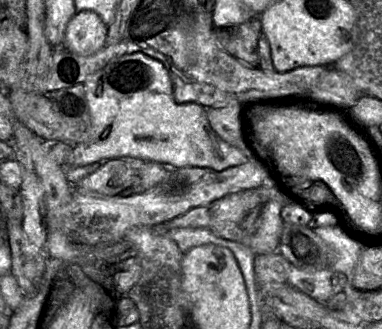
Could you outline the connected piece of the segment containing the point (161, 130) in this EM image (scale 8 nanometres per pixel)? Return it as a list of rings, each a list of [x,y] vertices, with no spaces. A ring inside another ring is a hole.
[[[143,52],[110,61],[83,85],[90,114],[89,134],[85,141],[73,147],[66,165],[61,165],[64,170],[111,158],[134,157],[175,168],[197,167],[221,172],[251,159],[247,150],[242,151],[215,134],[205,107],[176,102],[167,67]]]

